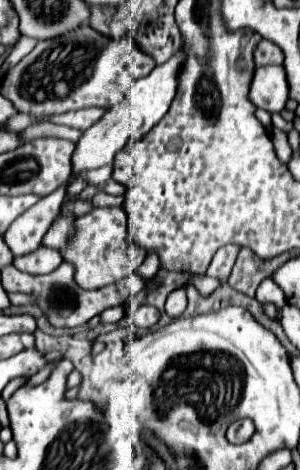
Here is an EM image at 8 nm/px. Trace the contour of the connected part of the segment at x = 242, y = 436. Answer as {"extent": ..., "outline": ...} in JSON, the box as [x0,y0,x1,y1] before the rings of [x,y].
{"extent":[227,428,255,444],"outline":[[[229,428],[227,438],[233,444],[243,444],[245,440],[249,440],[253,436],[253,432],[255,432],[255,428]]]}

